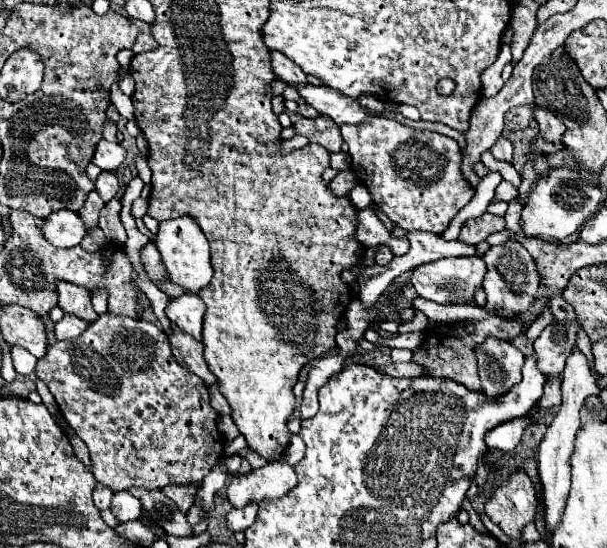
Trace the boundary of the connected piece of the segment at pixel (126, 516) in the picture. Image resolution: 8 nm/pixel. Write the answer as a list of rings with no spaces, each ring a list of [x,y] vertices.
[[[125,491],[115,493],[113,501],[111,501],[111,511],[121,523],[135,521],[141,517],[141,503],[131,493],[125,493]]]

